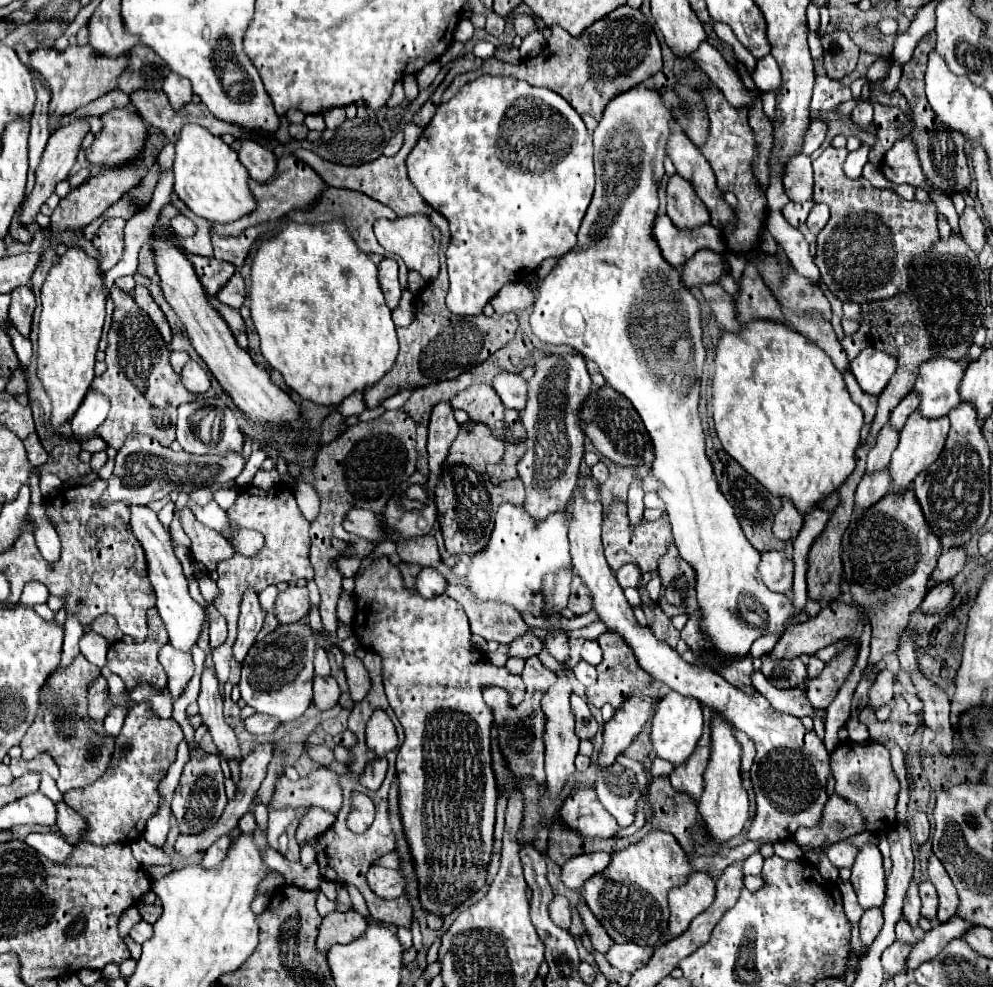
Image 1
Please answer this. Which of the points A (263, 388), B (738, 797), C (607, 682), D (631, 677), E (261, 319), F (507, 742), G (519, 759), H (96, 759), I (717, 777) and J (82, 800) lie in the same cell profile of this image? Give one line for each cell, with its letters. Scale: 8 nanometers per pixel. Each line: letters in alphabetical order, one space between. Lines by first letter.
A
B I
C D
E
F G
H
J

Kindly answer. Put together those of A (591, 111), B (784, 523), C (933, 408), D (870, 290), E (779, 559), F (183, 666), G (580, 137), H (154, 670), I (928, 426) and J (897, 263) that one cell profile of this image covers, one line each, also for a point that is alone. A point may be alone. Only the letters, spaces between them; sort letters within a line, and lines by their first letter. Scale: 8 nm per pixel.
A
B
C
D J
E
F
G
H
I

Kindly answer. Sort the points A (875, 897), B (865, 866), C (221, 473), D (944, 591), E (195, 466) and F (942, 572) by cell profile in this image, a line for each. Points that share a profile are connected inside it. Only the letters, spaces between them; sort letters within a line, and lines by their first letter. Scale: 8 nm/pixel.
A B
C E
D
F

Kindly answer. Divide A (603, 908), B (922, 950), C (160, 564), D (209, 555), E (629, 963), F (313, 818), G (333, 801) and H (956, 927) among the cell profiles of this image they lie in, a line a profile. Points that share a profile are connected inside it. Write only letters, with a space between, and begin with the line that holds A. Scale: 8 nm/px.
A
B H
C
D
E
F
G

